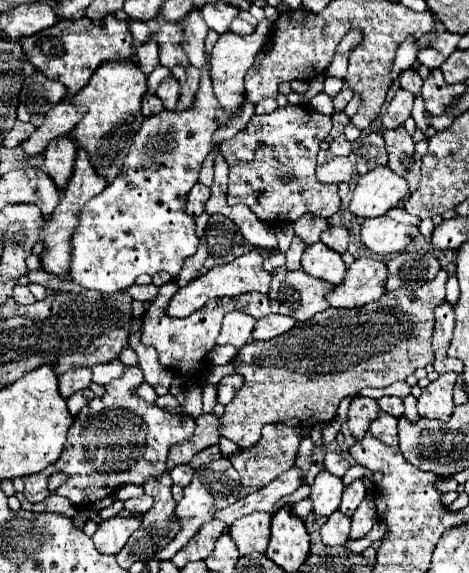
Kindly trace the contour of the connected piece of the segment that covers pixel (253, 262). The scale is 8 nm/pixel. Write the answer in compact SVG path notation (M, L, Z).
M252 250L240 258L236 258L236 262L224 264L224 266L214 266L212 270L208 270L208 274L192 280L188 286L180 288L172 300L166 306L166 314L172 318L186 318L192 312L196 312L200 306L204 306L208 300L212 298L222 298L222 296L240 296L246 292L262 292L268 294L270 292L270 274L262 268L264 256L258 250Z

